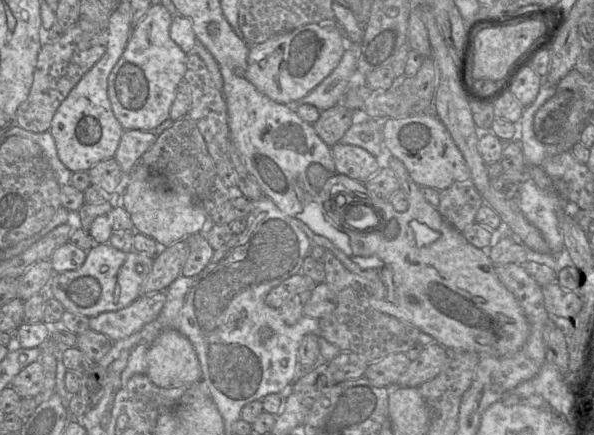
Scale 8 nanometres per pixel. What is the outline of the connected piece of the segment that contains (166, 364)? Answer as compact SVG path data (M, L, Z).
M174 329L160 333L146 356L146 375L156 386L177 388L202 380L197 353L184 335Z

